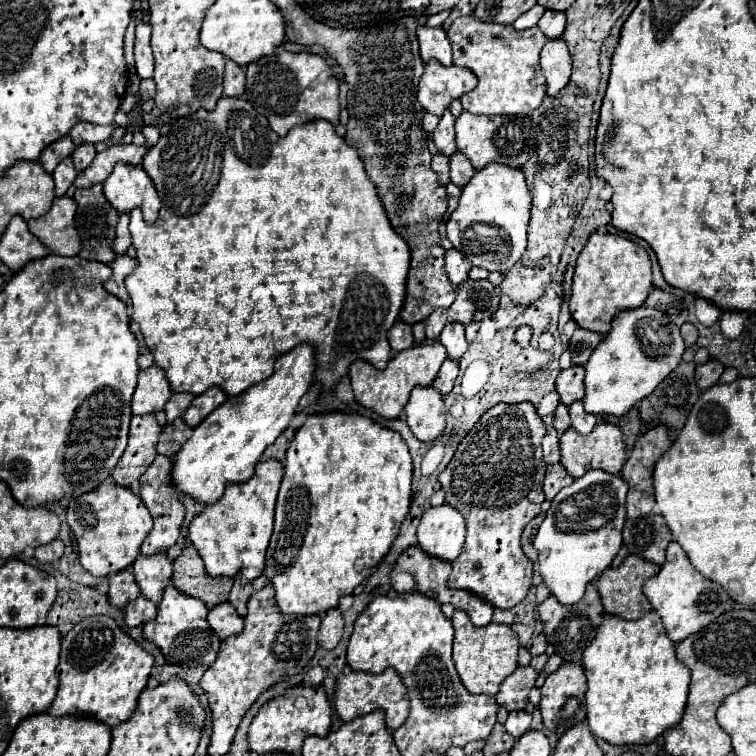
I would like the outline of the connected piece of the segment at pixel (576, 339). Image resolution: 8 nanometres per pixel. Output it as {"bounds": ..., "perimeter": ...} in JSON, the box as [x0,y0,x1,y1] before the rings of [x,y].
{"bounds":[568,329,604,365],"perimeter":[[[576,329],[570,343],[568,343],[568,351],[572,355],[572,363],[574,365],[586,365],[586,361],[590,359],[592,351],[596,349],[596,345],[604,339],[604,335],[594,333],[594,331],[586,331],[586,329]]]}

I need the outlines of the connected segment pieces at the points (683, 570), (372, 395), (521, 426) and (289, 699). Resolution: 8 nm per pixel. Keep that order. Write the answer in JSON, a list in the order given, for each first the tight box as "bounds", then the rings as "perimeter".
[{"bounds":[644,541,728,643],"perimeter":[[[672,541],[666,549],[666,563],[660,567],[660,573],[644,583],[644,595],[652,609],[660,615],[666,633],[674,643],[680,643],[688,635],[698,633],[702,627],[712,623],[720,613],[724,613],[724,605],[728,601],[728,593],[718,587],[716,581],[710,581],[696,571],[676,541]]]},{"bounds":[350,343,446,419],"perimeter":[[[432,343],[432,345],[414,345],[398,355],[394,355],[386,369],[374,369],[374,365],[370,365],[368,361],[354,361],[350,365],[350,381],[352,381],[352,391],[354,391],[354,399],[364,405],[370,407],[372,411],[376,411],[378,415],[386,417],[386,419],[396,419],[404,405],[408,403],[410,391],[416,385],[430,385],[442,365],[442,361],[446,359],[446,349],[442,343]]]},{"bounds":[438,403,546,609],"perimeter":[[[498,403],[488,409],[478,425],[458,445],[448,467],[438,475],[442,489],[446,491],[446,503],[462,513],[466,519],[466,543],[462,553],[452,561],[452,575],[448,585],[454,589],[472,591],[494,607],[508,609],[518,605],[528,589],[532,587],[532,561],[524,555],[520,547],[520,535],[524,527],[540,513],[544,501],[542,481],[546,473],[546,463],[542,459],[542,437],[546,435],[546,425],[530,403]]]},{"bounds":[248,685,332,755],"perimeter":[[[296,685],[286,689],[284,695],[274,697],[268,701],[268,705],[262,705],[254,721],[248,729],[248,745],[258,755],[272,753],[272,751],[284,751],[284,753],[300,753],[302,741],[308,735],[328,735],[332,723],[332,707],[328,701],[328,695],[322,685],[308,687],[308,685]]]}]

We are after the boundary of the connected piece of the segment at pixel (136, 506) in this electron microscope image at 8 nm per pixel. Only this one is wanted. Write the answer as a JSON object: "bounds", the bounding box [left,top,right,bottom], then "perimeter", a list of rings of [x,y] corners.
{"bounds":[66,481,152,577],"perimeter":[[[104,481],[90,493],[82,493],[82,497],[72,497],[68,501],[66,519],[78,543],[80,563],[94,577],[108,577],[132,565],[144,537],[152,529],[152,517],[146,505],[142,505],[142,499],[134,495],[130,487],[110,481]]]}

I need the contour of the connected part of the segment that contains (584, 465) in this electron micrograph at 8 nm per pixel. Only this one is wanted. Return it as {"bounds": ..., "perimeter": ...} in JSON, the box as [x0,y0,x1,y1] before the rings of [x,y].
{"bounds":[560,423,626,477],"perimeter":[[[598,423],[588,435],[580,435],[572,427],[566,429],[560,435],[560,451],[562,451],[560,463],[572,477],[582,477],[588,469],[602,469],[606,473],[618,475],[622,465],[626,463],[626,447],[622,441],[622,431],[610,423]]]}

